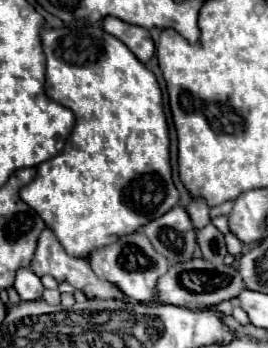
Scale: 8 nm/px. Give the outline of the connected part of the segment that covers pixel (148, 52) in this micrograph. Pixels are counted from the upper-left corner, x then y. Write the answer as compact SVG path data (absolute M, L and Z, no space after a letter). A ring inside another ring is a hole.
M105 17L103 19L103 29L109 35L123 41L141 63L147 63L153 57L153 51L155 51L153 39L151 39L151 35L145 27L129 25L129 23L125 23L117 17Z

